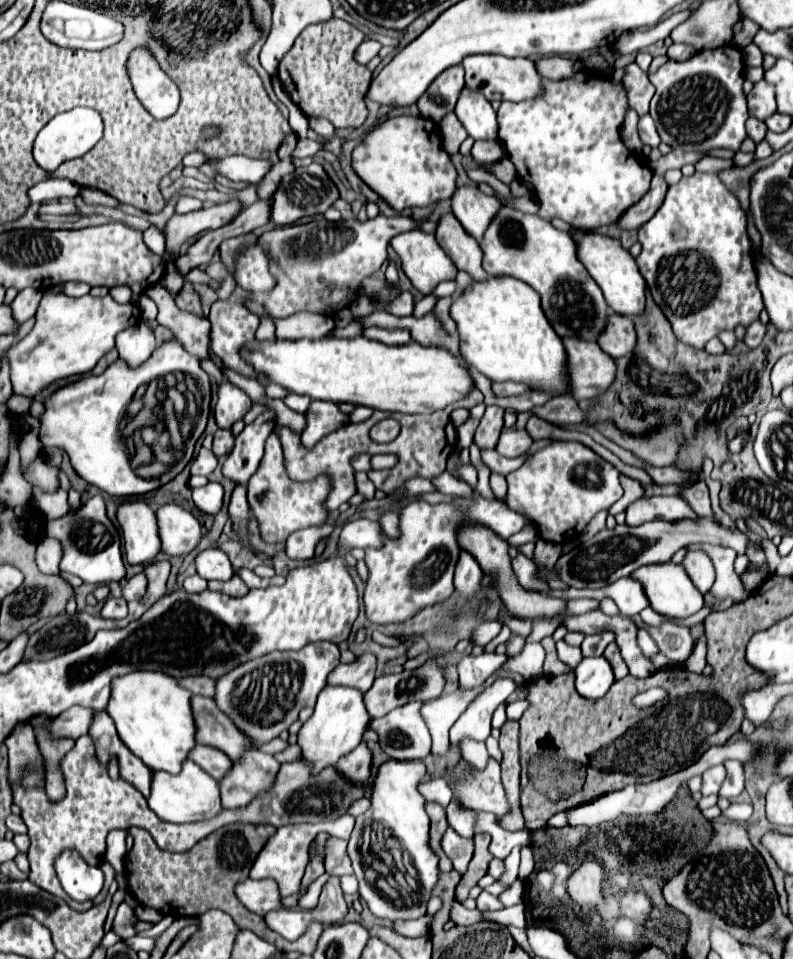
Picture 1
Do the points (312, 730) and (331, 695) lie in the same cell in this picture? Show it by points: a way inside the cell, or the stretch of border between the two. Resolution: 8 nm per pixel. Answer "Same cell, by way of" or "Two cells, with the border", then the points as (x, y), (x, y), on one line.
Same cell, by way of (325, 713)

